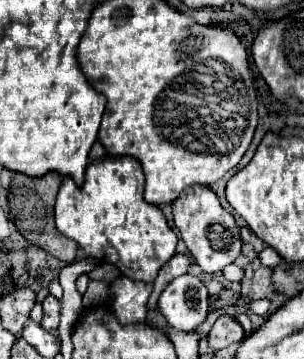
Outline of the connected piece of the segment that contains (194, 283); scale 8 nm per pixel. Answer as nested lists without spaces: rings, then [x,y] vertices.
[[[182,274],[164,288],[158,308],[172,328],[190,332],[206,320],[208,298],[208,288],[198,276]]]

